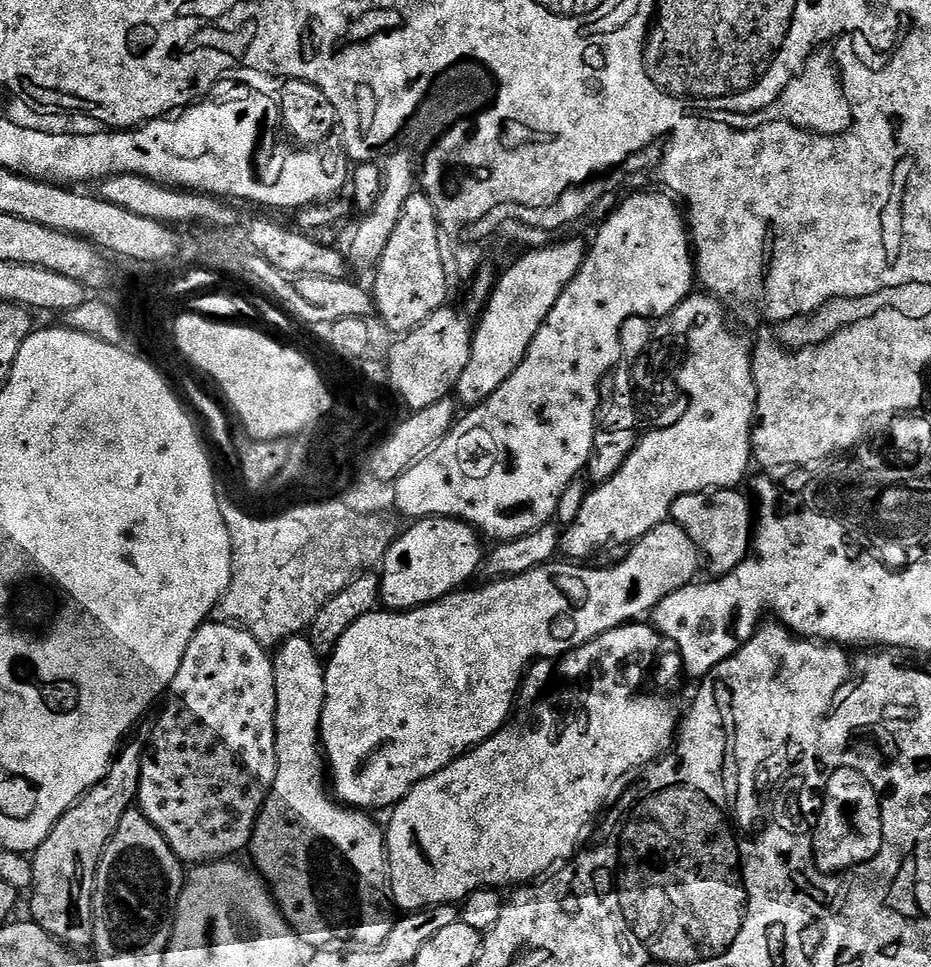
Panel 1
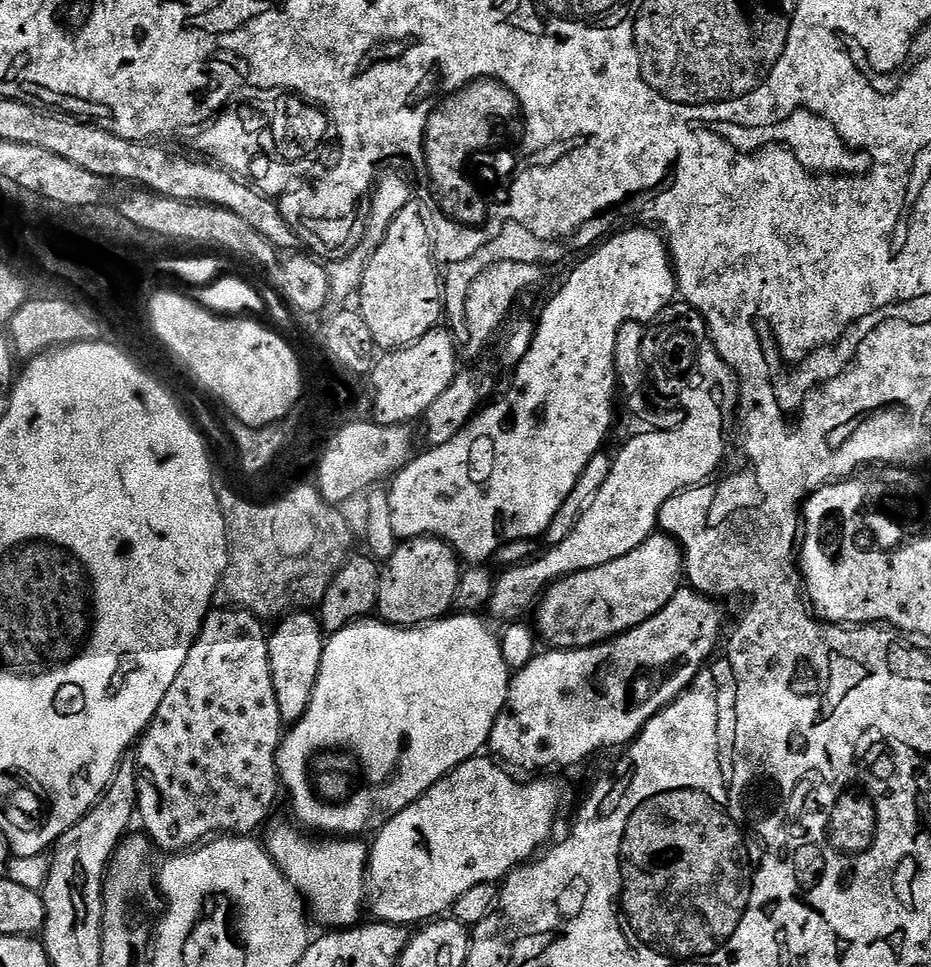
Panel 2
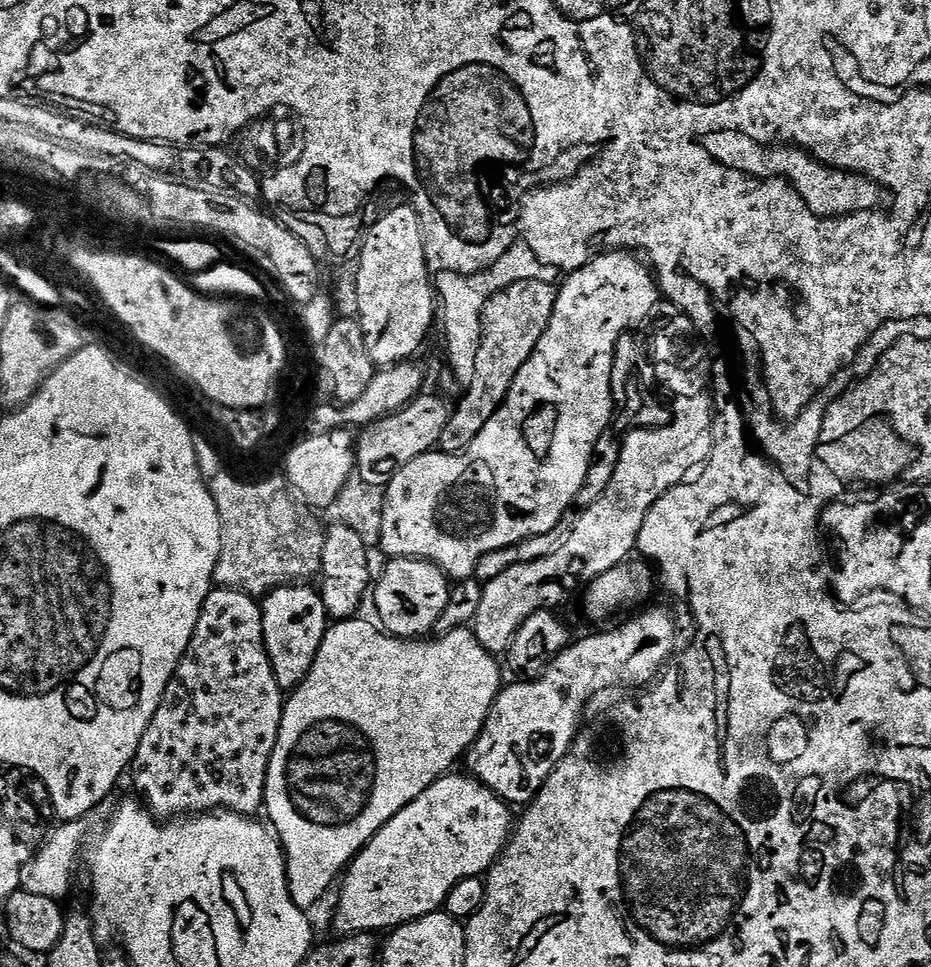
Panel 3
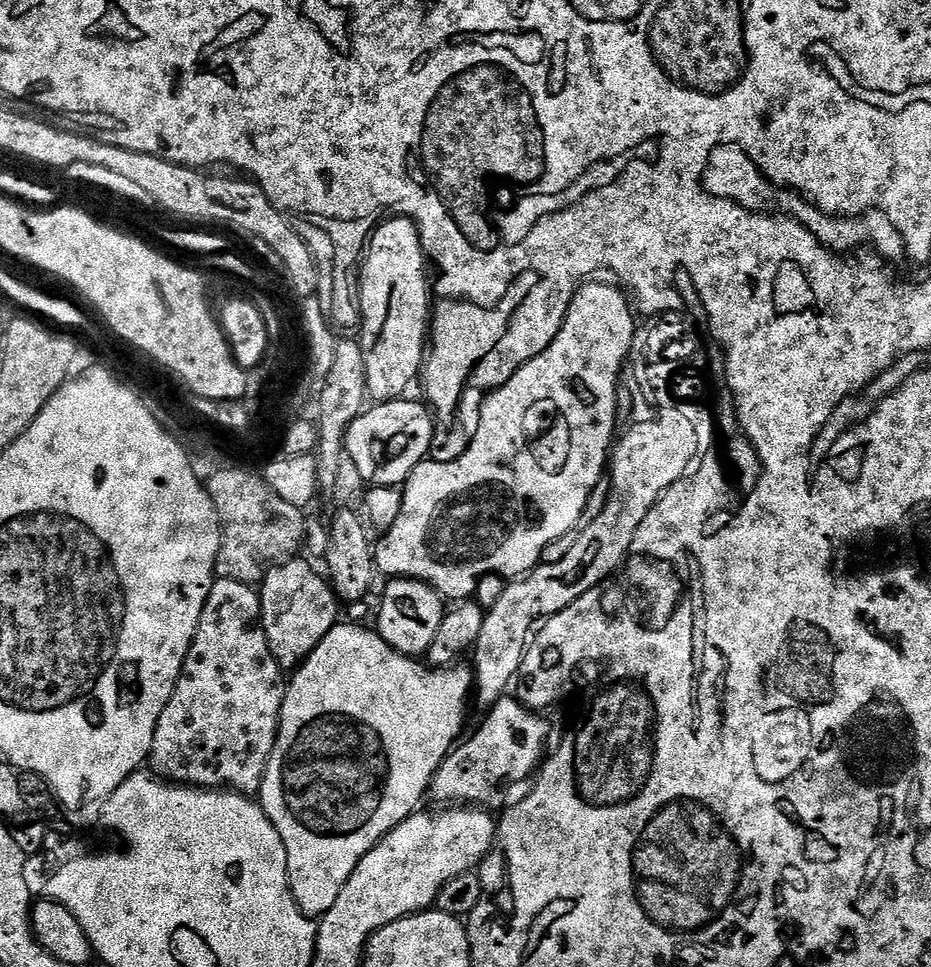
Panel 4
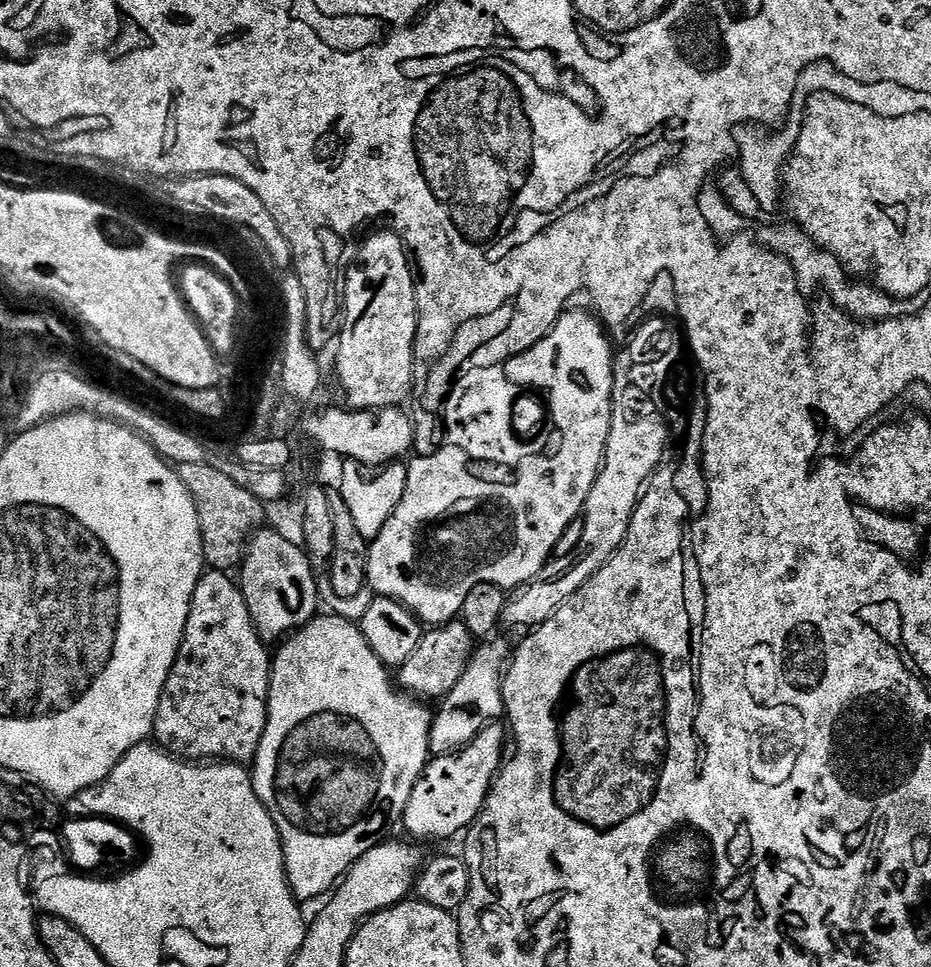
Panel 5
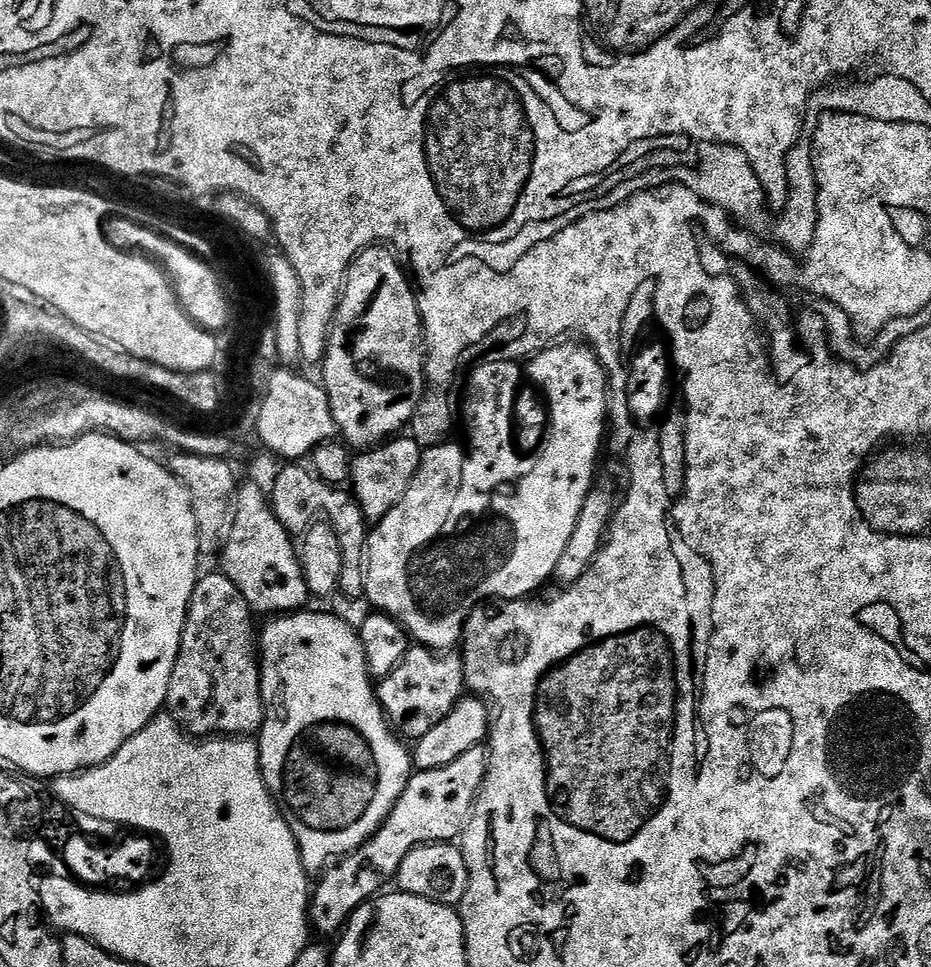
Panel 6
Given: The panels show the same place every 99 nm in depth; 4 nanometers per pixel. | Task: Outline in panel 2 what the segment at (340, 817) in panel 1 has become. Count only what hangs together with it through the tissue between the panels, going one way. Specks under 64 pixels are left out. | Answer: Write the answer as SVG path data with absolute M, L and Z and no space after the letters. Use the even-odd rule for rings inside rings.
M297 610L285 615L276 626L276 629L271 629L268 638L274 694L278 698L281 721L295 722L302 718L302 714L306 714L308 703L314 694L326 636L320 627L319 619L308 610ZM276 824L270 828L267 829L268 837L263 837L262 843L272 861L306 901L311 915L313 912L332 930L359 925L362 920L360 915L366 912L369 845L363 844L365 841L360 838L317 838L288 824Z

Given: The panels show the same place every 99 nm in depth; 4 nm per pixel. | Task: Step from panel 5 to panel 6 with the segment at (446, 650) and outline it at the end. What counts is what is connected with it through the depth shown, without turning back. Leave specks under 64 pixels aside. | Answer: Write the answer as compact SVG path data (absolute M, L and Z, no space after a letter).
M423 646L409 647L400 665L375 685L376 699L384 707L385 716L405 741L415 742L430 734L465 695L464 662L459 655L452 655L456 654L441 654Z

